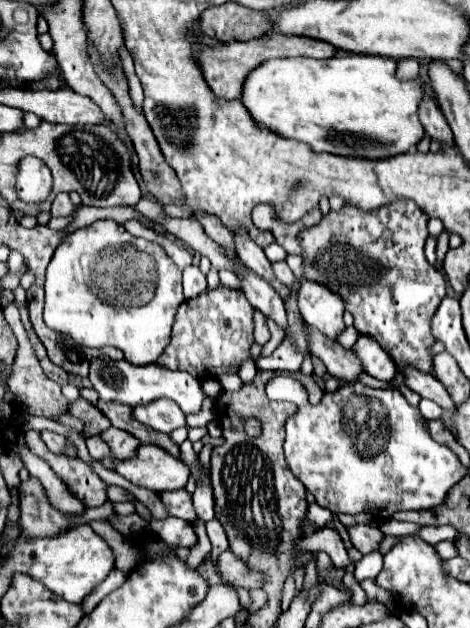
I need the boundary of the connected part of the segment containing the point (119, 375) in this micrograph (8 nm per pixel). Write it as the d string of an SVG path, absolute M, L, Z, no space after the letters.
M97 358L91 362L89 380L91 380L93 388L99 392L101 400L121 402L121 404L127 404L131 408L139 406L139 404L149 404L149 402L159 400L159 398L169 398L169 400L177 402L185 414L197 414L197 412L201 412L203 400L207 398L203 388L201 388L201 382L197 378L193 378L189 372L167 370L167 368L157 366L157 364L135 366L135 364L129 364L127 360L113 362L109 358Z

